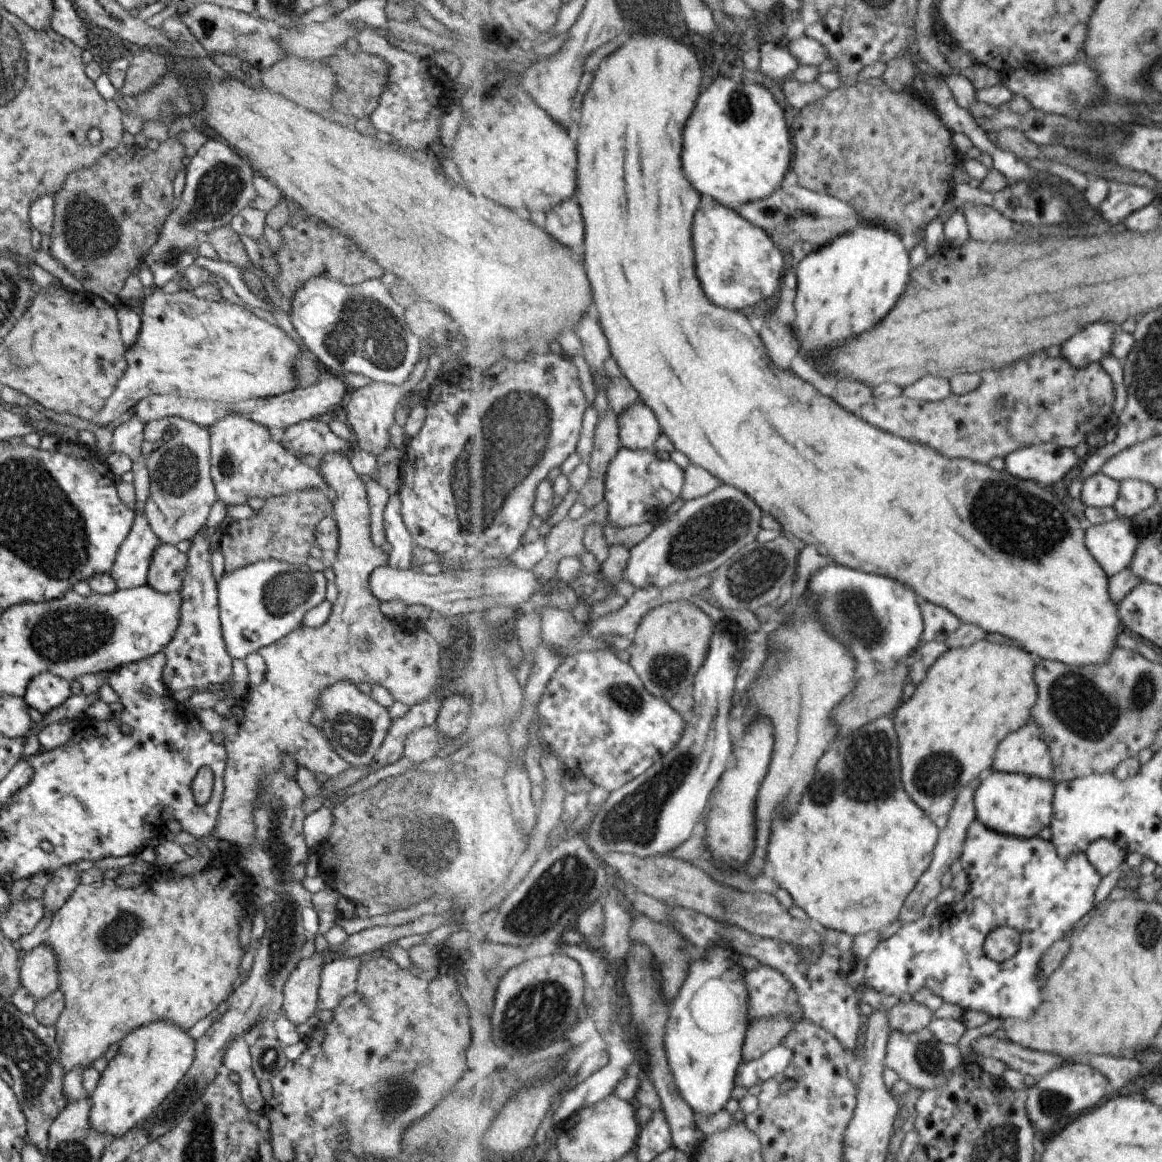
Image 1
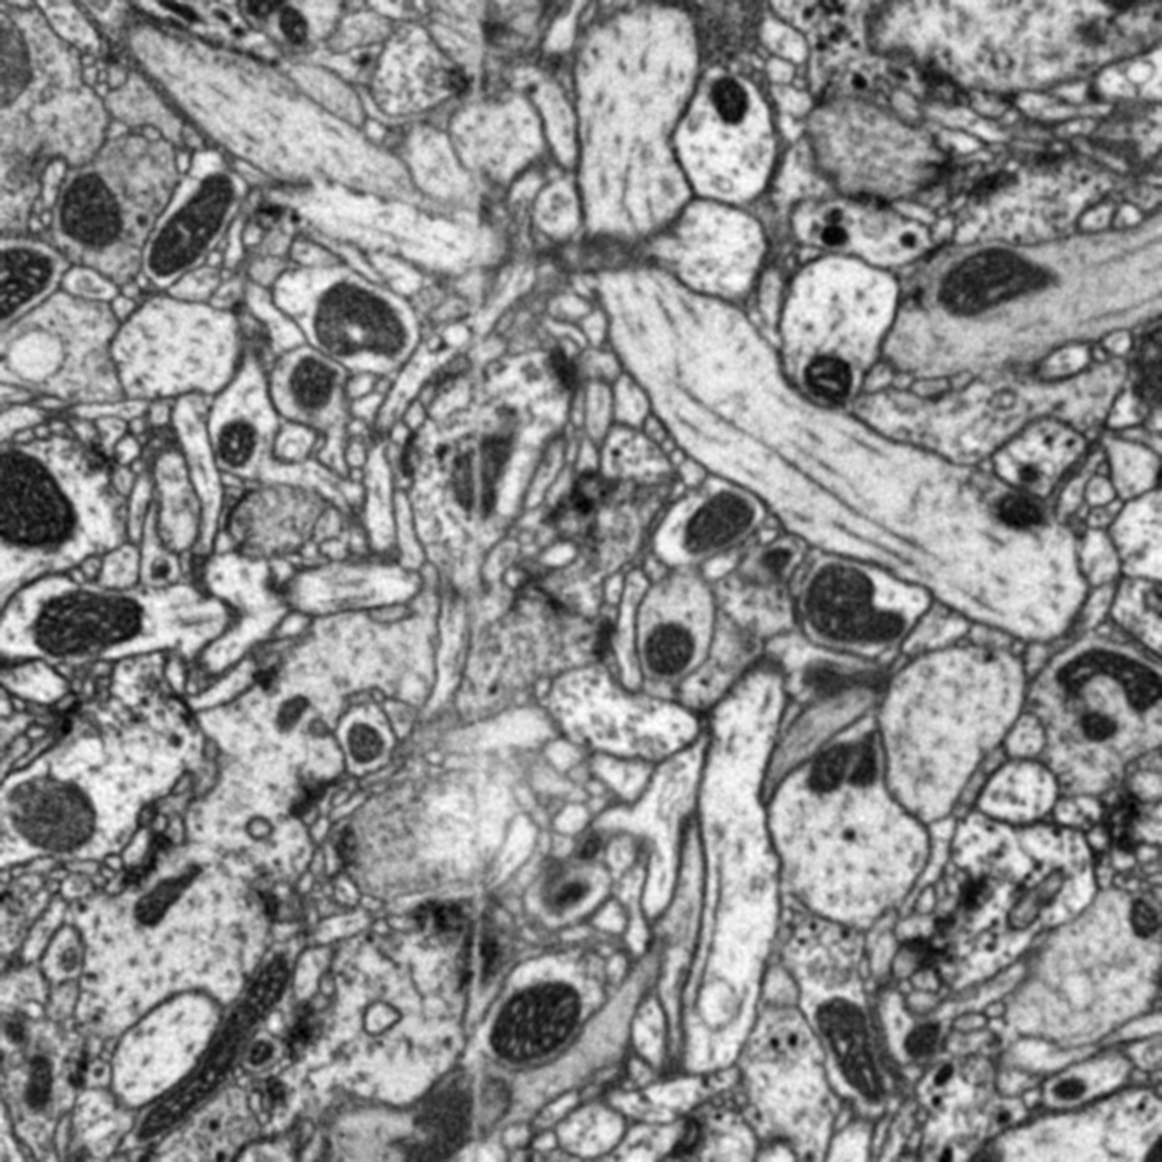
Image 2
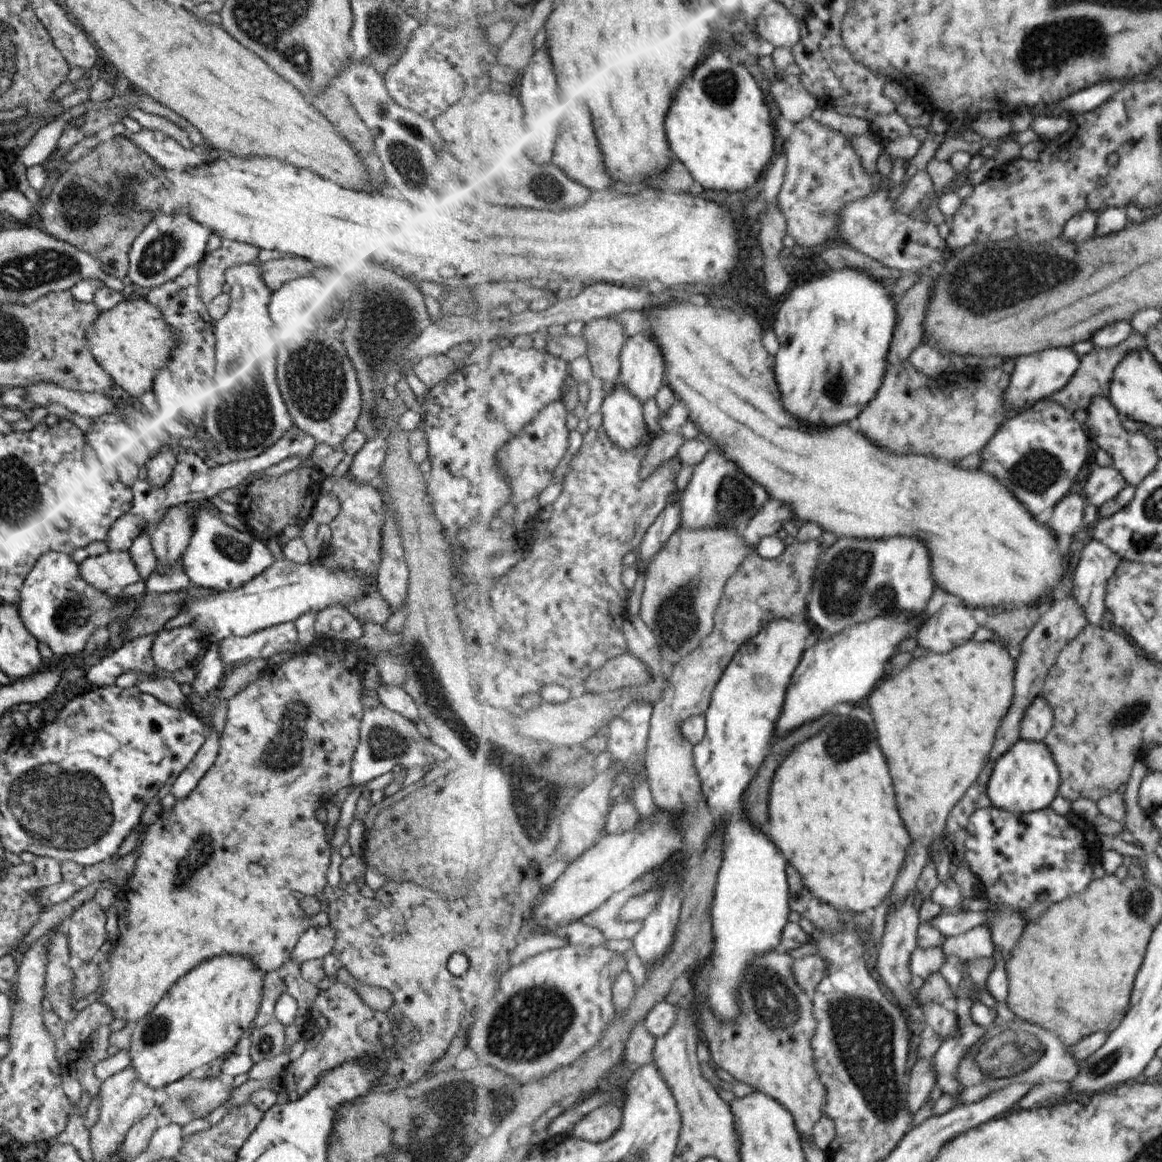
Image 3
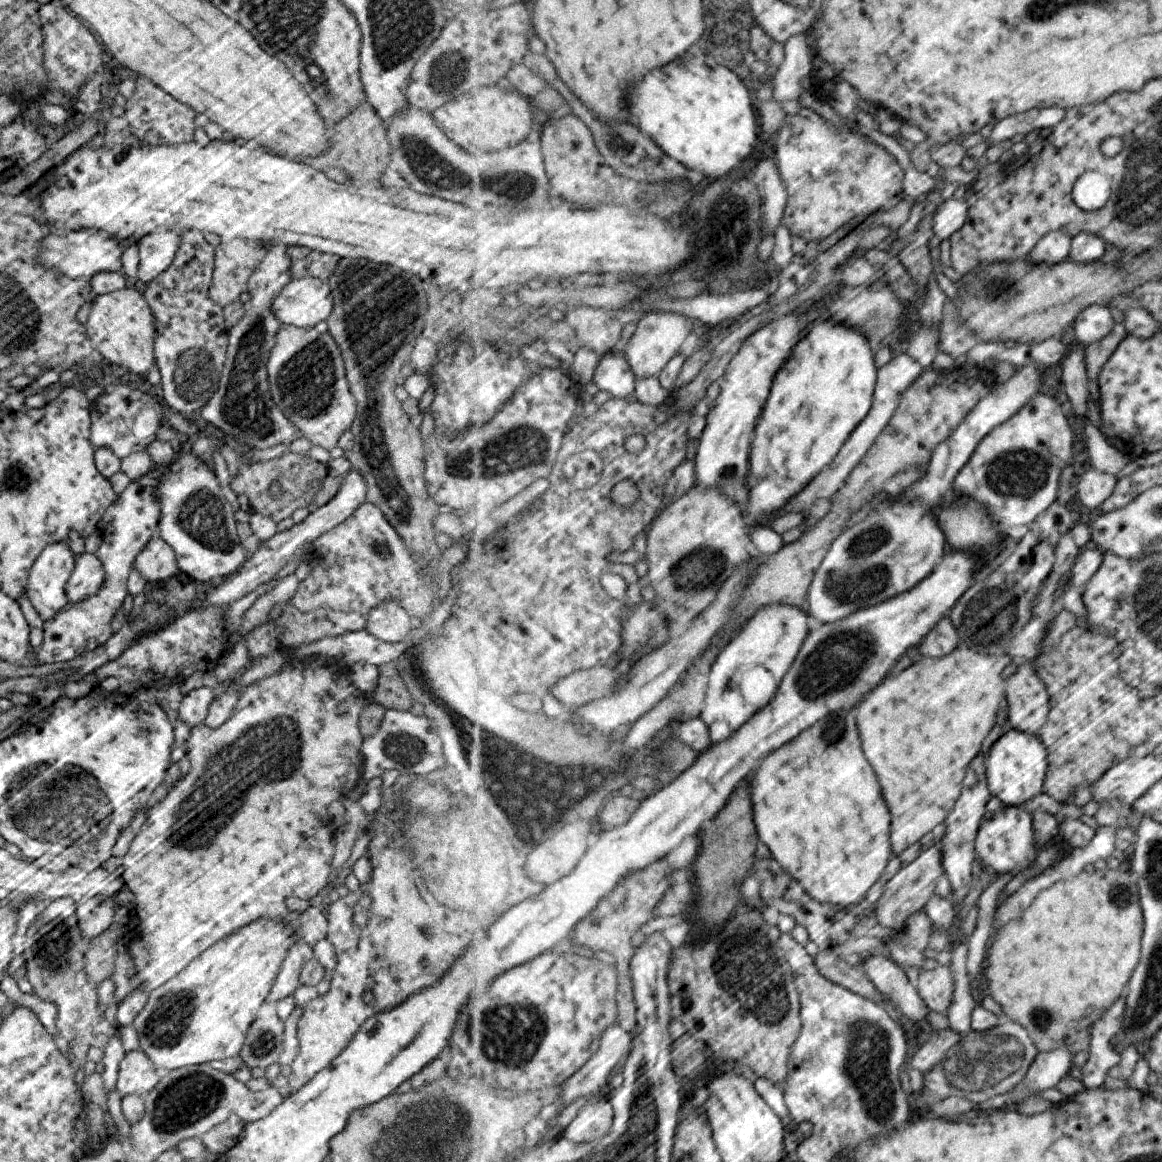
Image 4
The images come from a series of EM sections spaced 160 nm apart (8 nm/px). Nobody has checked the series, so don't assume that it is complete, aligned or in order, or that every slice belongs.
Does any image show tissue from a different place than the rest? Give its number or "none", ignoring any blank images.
none

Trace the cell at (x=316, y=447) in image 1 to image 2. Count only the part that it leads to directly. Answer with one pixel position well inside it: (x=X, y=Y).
(x=292, y=444)

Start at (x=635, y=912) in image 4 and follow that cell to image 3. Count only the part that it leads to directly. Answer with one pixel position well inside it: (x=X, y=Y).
(x=641, y=1047)

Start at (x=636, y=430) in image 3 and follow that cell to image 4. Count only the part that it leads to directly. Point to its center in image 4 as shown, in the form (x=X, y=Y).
(x=615, y=374)

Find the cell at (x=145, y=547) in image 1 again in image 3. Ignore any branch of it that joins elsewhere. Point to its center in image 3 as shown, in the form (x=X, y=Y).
(x=113, y=570)

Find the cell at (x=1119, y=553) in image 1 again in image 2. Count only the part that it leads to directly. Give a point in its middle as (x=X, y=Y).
(x=1101, y=563)

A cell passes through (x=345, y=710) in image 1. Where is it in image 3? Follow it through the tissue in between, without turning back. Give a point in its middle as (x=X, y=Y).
(x=386, y=739)

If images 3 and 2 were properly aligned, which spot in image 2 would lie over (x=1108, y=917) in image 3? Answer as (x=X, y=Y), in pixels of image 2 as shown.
(x=1102, y=921)

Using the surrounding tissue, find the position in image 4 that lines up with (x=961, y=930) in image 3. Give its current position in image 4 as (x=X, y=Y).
(x=955, y=934)

